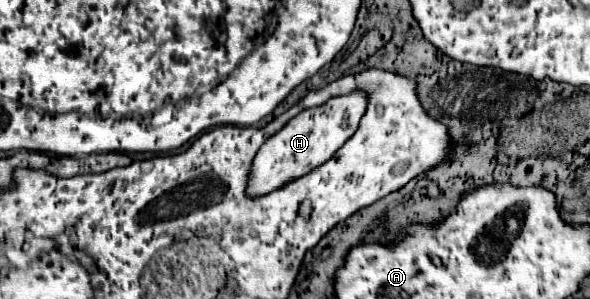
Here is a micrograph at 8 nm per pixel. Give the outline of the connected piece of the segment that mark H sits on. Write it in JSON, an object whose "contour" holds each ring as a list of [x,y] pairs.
{"contour":[[[351,93],[351,95],[329,99],[325,105],[301,111],[297,117],[293,117],[277,135],[267,139],[267,143],[259,149],[251,169],[249,195],[269,193],[281,187],[283,183],[297,179],[309,173],[311,169],[323,165],[327,159],[331,159],[333,153],[357,131],[365,107],[367,107],[367,95]]]}

